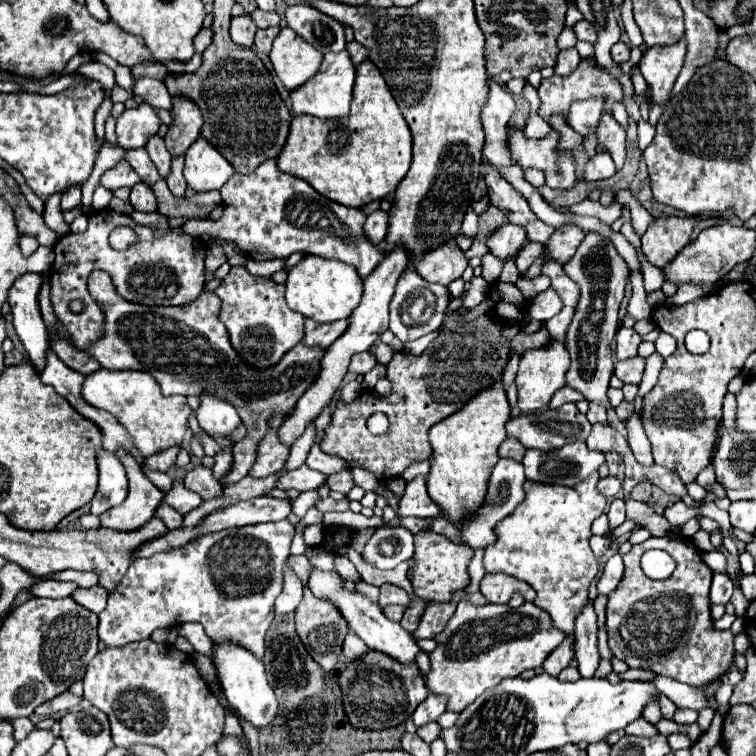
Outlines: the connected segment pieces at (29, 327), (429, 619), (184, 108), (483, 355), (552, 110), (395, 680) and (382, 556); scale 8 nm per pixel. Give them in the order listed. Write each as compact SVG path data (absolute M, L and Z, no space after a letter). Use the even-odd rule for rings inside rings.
M25 272L21 274L11 290L9 290L9 306L13 312L13 324L17 336L21 338L25 350L29 352L31 364L37 372L43 370L45 364L45 350L47 344L47 328L39 312L39 288L41 288L41 274Z
M459 590L459 592L453 592L451 596L451 602L429 602L425 612L421 614L421 620L419 620L419 626L415 630L415 638L435 638L437 634L441 634L445 630L445 626L449 624L451 616L455 614L455 608L459 604L459 600L469 600L471 604L475 606L483 606L483 604L489 604L487 598L481 594L481 592L475 592L475 594L469 594L467 590Z
M171 96L173 106L169 110L173 122L165 136L165 144L173 156L185 154L189 144L193 144L201 136L203 128L203 114L199 106L187 96Z
M461 306L447 312L449 314L445 314L439 336L421 356L397 352L387 364L387 378L393 384L393 390L387 398L379 396L373 390L367 390L349 404L335 404L331 424L327 426L325 436L319 444L323 452L341 456L351 468L365 468L379 480L397 478L411 462L431 458L433 452L431 444L427 442L429 428L461 410L479 392L493 386L493 382L503 376L511 352L521 356L529 348L543 348L551 342L545 322L541 322L541 328L535 334L519 330L513 338L503 340L503 328L509 322L505 322L495 312L495 308L483 312L477 320L471 322L459 320L455 314L469 312L469 308ZM373 412L385 412L389 416L391 426L385 436L369 434L365 422Z
M581 58L579 66L569 74L569 76L557 76L553 74L551 78L545 78L539 88L537 88L537 94L539 94L539 100L541 100L541 106L539 106L539 116L543 120L551 120L553 114L559 114L567 120L569 116L569 108L573 102L579 102L579 100L591 100L591 98L605 98L603 100L603 114L611 114L613 112L613 104L617 102L623 102L625 100L625 92L623 92L623 86L607 76L607 72L603 72L593 58Z
M367 652L367 656L349 662L339 674L339 684L343 690L343 706L349 722L355 728L365 730L383 730L403 724L429 694L417 664L403 668L403 664L395 664L395 660L379 656L379 652Z
M379 526L363 550L363 558L381 570L391 570L411 556L413 534L403 526Z

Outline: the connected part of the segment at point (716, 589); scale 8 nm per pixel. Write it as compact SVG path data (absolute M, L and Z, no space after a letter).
M713 574L711 582L711 604L727 604L733 594L733 582L727 574Z

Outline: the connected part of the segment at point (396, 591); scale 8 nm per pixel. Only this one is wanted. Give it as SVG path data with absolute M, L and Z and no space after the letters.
M383 584L379 590L381 590L381 596L379 596L379 606L381 608L389 606L389 604L399 604L399 606L407 608L411 604L409 594L395 584Z

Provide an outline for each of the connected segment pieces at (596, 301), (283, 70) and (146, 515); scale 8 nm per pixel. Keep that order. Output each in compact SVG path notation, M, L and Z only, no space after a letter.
M591 232L581 242L575 256L565 264L565 274L581 288L581 300L573 316L573 324L567 330L567 350L571 354L571 368L565 376L565 382L567 386L581 392L587 402L601 404L609 410L611 402L607 398L607 388L613 376L611 342L617 332L617 312L625 296L629 266L619 256L611 240L605 242L603 234Z
M285 26L273 40L269 58L283 86L293 92L317 74L323 54Z
M117 448L115 456L123 462L129 478L129 494L123 504L103 512L99 516L101 524L113 530L135 530L143 526L147 520L153 518L153 512L163 500L163 492L151 484L151 480L141 472L141 466L137 460L131 456L127 448Z

